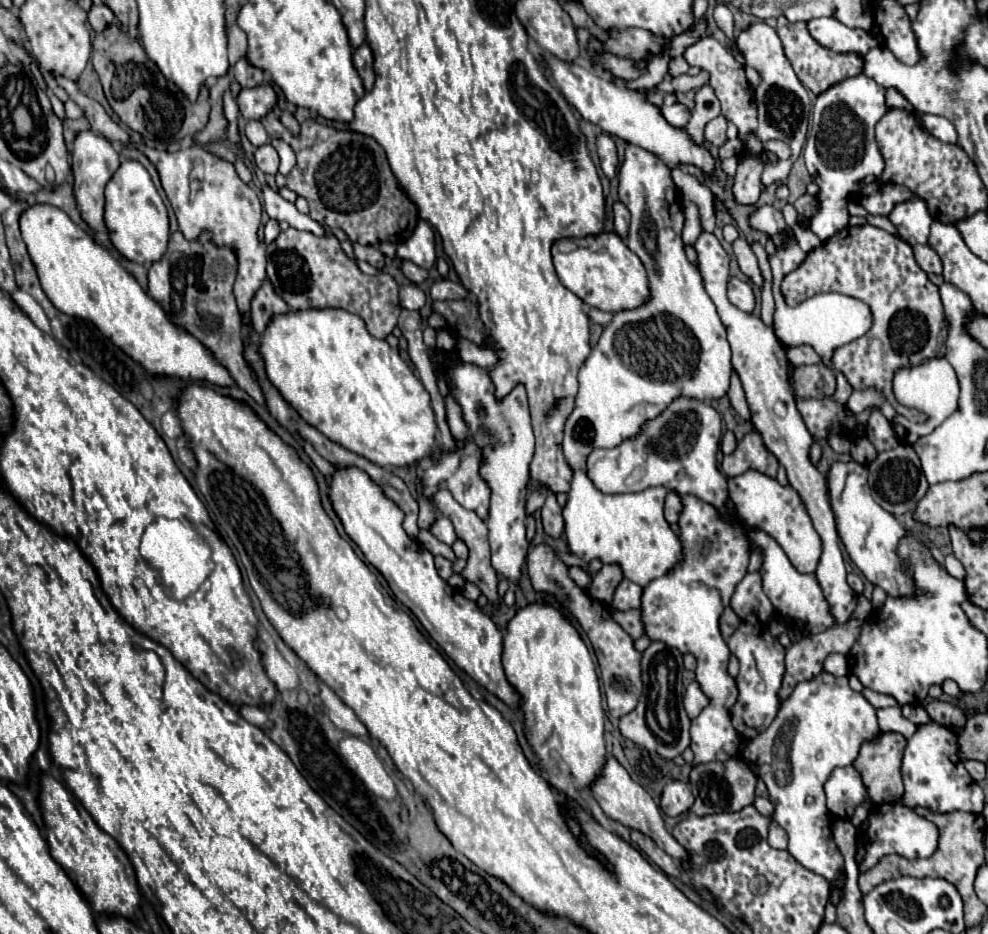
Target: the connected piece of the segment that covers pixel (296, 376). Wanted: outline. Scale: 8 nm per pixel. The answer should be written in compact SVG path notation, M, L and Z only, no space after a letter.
M309 308L275 314L259 342L265 374L285 402L331 442L381 466L411 466L423 456L429 456L437 432L429 394L398 353L398 348L371 336L357 314L341 308Z

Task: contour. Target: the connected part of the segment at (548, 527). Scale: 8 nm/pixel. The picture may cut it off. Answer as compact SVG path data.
M549 494L545 500L545 506L541 508L541 518L543 518L543 528L551 538L561 538L565 532L565 520L563 520L563 512L561 506L557 504L555 496Z

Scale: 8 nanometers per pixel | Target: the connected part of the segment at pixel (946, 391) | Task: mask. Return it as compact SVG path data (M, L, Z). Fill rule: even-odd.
M929 358L929 360L923 360L921 364L917 364L917 366L899 368L895 372L895 378L893 378L893 392L895 392L895 398L897 398L899 404L923 410L929 416L929 420L925 424L909 422L903 416L895 416L891 420L891 426L893 426L899 442L903 442L903 444L913 444L917 438L931 434L945 418L949 418L957 410L959 384L957 384L955 370L951 368L951 364L945 358Z

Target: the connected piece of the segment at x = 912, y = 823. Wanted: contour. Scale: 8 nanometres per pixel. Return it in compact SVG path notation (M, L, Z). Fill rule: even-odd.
M879 804L869 812L869 828L859 836L857 842L859 870L865 872L865 868L871 868L887 854L899 854L905 858L929 858L937 848L937 834L937 826L911 808L901 804Z

